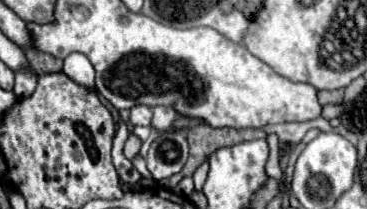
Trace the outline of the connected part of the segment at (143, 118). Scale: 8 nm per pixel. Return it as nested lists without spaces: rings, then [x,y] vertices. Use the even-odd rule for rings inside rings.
[[[135,105],[135,107],[131,109],[131,119],[129,119],[129,123],[131,123],[131,125],[149,125],[149,123],[151,123],[151,115],[153,115],[151,107]]]

